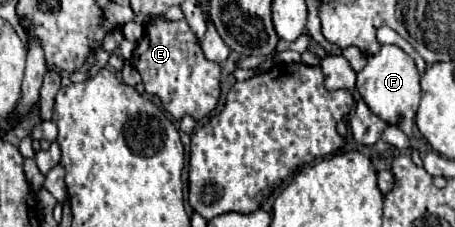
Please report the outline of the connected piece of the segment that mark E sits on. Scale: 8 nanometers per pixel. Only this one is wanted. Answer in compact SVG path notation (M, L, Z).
M157 19L153 25L149 25L147 37L139 41L137 49L133 51L131 63L141 73L147 93L159 95L163 107L175 119L181 119L185 115L203 119L217 107L221 95L219 65L203 57L197 37L183 19L179 23Z

